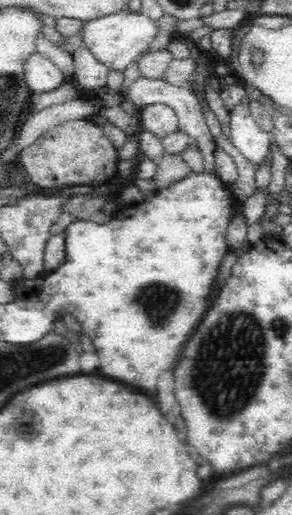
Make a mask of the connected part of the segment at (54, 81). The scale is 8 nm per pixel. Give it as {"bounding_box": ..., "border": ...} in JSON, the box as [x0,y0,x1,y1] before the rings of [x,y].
{"bounding_box":[23,53,65,93],"border":[[[34,53],[23,63],[26,85],[33,93],[44,93],[60,86],[65,79],[62,72],[46,57]]]}

